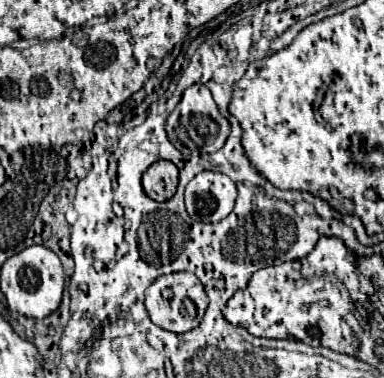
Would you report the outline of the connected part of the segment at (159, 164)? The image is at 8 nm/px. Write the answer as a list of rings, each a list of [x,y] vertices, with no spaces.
[[[155,161],[143,173],[143,189],[155,201],[167,201],[177,191],[177,167],[171,161]]]

